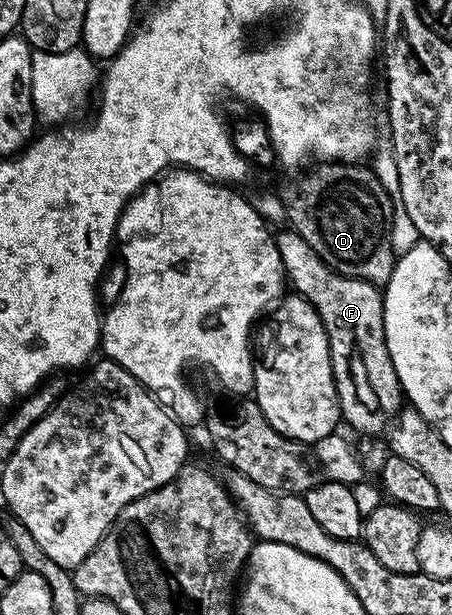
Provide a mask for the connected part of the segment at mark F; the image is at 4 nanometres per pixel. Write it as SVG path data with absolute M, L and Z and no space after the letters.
M281 229L275 235L279 257L285 266L285 278L288 286L296 294L304 297L319 313L323 329L329 338L329 356L333 366L333 380L337 390L337 401L341 409L341 419L349 422L357 431L365 435L377 435L386 430L396 420L403 407L401 382L397 380L395 365L391 353L387 353L385 340L385 301L382 292L376 286L362 279L352 279L332 271L327 264L303 241L299 232L292 229Z

